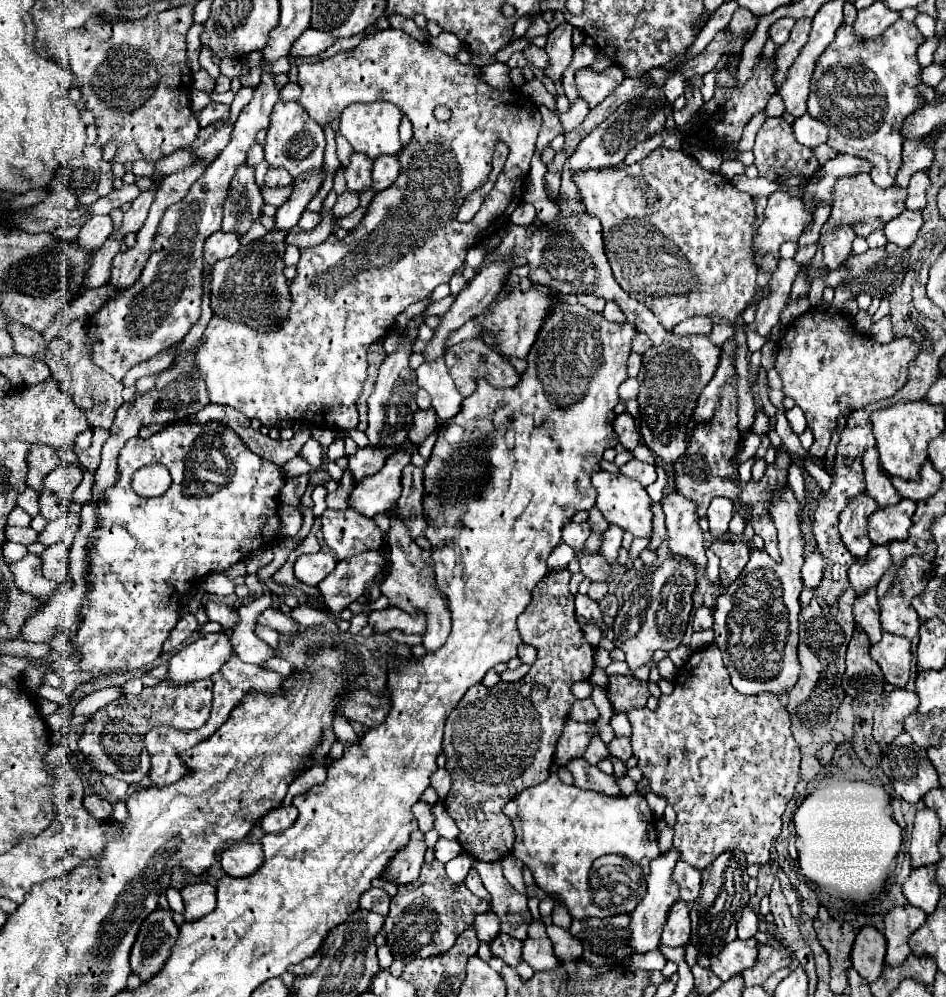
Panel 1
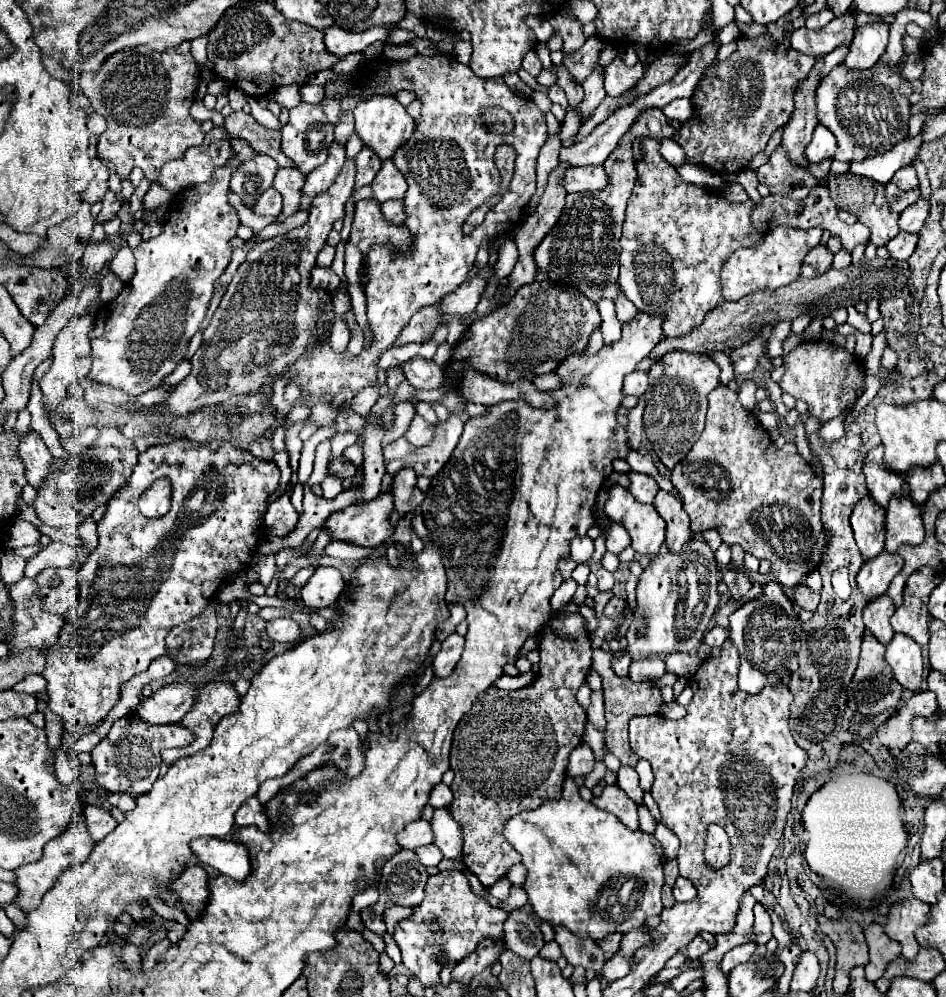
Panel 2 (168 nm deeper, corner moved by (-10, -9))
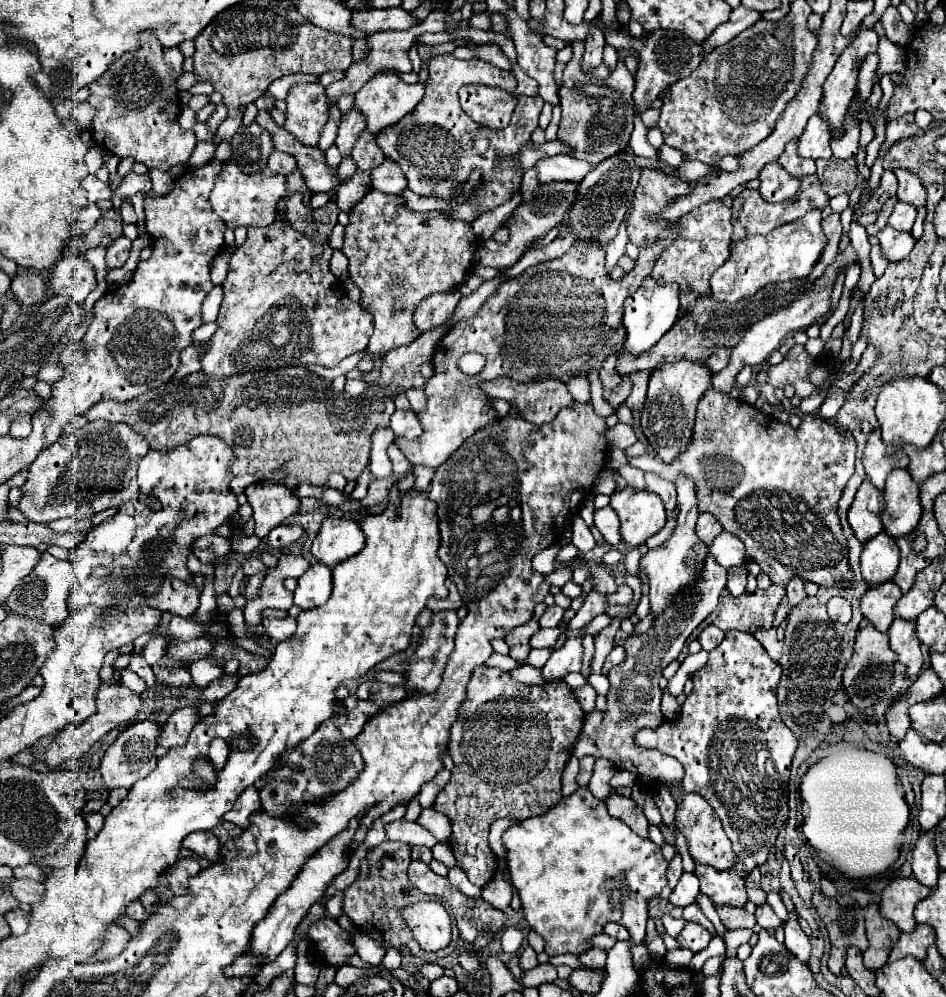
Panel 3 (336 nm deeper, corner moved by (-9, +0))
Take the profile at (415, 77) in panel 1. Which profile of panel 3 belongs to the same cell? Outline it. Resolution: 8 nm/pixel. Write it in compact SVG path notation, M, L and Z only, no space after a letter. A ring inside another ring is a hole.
M441 54L441 56L435 56L429 63L429 80L425 82L425 96L419 102L419 106L415 106L415 110L407 114L407 118L383 130L383 134L379 132L375 140L379 148L383 150L383 154L401 166L407 178L407 188L421 196L435 194L439 198L451 198L457 188L467 184L469 174L473 170L479 170L483 178L483 182L479 184L479 196L469 196L463 204L443 210L447 218L463 218L465 222L473 222L483 212L489 212L501 206L503 202L507 202L519 190L523 170L515 156L525 144L531 142L531 134L539 126L537 120L539 120L543 104L545 102L539 96L531 98L531 96L517 94L517 80L513 72L505 72L479 58L457 60L451 54ZM465 84L497 86L505 92L514 94L517 97L517 106L511 118L511 126L497 132L473 122L463 112L459 96L457 96L457 90ZM499 154L503 154L509 160L505 160L503 168L495 170L493 160Z

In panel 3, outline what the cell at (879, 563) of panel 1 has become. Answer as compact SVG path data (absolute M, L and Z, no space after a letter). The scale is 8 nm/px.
M881 532L873 540L865 542L861 552L863 580L875 588L889 582L899 566L899 548L891 536Z

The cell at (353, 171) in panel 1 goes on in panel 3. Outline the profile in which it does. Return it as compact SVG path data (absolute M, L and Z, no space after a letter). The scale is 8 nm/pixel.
M365 130L361 136L359 136L359 142L355 144L353 152L351 152L353 160L357 162L357 168L359 170L373 170L377 168L381 162L383 162L383 150L379 150L377 142L375 142L375 136Z

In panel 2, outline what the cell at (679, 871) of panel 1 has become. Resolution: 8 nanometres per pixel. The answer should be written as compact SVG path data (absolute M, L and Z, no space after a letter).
M678 877L676 885L672 887L672 895L678 903L688 903L696 897L696 887L692 885L692 881L688 881L684 877Z

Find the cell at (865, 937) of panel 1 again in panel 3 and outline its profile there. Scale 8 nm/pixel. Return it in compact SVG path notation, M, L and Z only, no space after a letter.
M869 904L867 906L867 914L865 914L865 932L869 938L869 948L865 950L865 966L869 970L879 970L891 952L891 946L895 946L897 938L899 938L899 928L893 922L887 922L877 904Z

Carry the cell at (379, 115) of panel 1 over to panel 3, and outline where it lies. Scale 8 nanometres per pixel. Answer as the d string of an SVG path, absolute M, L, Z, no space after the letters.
M393 72L377 74L355 94L355 108L365 116L367 130L371 130L371 134L379 134L381 130L397 124L405 114L409 114L419 104L423 94L425 94L425 86L421 82L405 84L401 76Z

